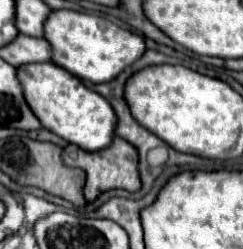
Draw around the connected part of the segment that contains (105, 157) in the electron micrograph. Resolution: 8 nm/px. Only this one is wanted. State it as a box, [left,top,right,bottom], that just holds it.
[62,136,140,202]

